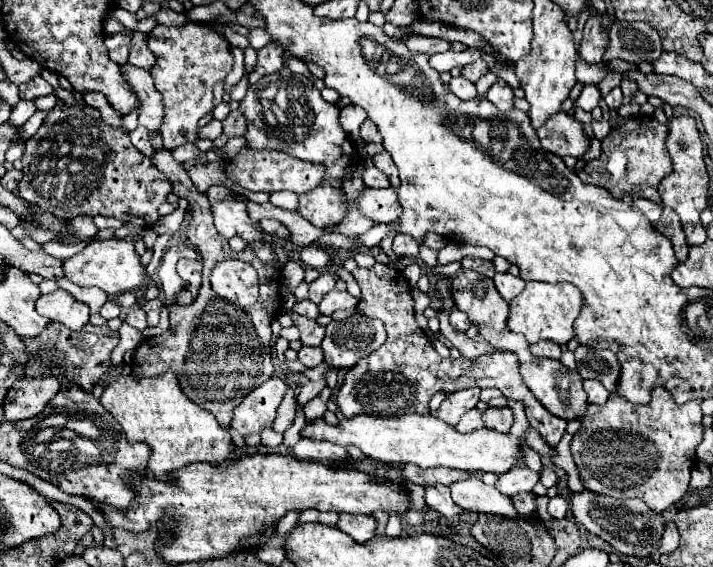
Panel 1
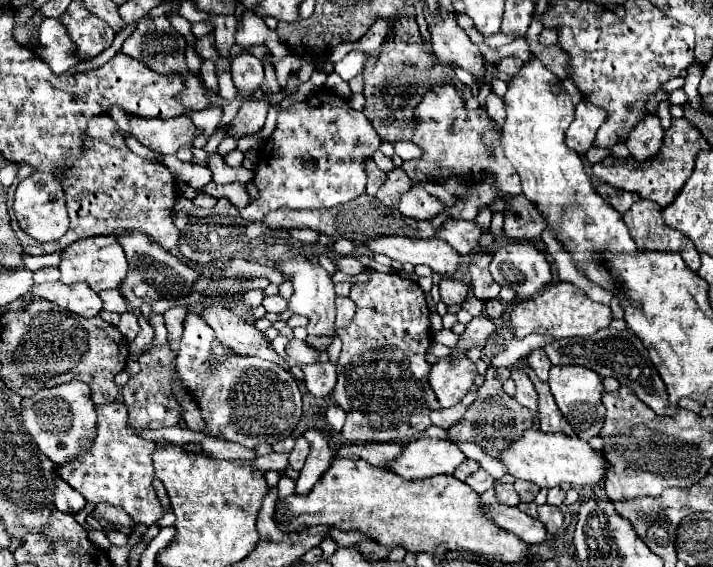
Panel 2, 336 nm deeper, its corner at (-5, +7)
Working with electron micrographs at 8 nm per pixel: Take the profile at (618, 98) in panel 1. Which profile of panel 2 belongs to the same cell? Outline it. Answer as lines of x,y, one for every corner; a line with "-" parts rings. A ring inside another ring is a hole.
650,115
630,133
628,137
628,149
630,157
636,161
648,161
660,153
660,147
664,143
664,129
660,125
660,119

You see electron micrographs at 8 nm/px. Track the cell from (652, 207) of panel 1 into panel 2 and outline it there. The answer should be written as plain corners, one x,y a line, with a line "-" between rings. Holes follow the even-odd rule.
600,185
598,187
598,193
600,197
612,205
618,213
626,213
634,201
638,201
638,195
632,193
632,191
624,191
624,189
616,189
612,185

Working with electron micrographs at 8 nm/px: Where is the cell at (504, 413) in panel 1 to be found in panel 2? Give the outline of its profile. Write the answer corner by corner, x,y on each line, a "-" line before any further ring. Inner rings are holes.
490,367
486,371
486,381
484,385
476,391
476,401
466,409
464,417
448,429
448,441
472,441
472,443
482,443
482,441
516,441
524,429
530,429
534,425
534,415
530,409
522,407
514,397
506,395
502,389
502,383
510,377
508,367

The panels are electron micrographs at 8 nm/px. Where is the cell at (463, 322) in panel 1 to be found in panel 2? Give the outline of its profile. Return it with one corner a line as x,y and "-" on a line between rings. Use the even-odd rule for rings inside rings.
442,277
440,283
440,297
446,305
456,305
456,303
464,303
466,301
466,295
468,295
468,287
458,281
458,279
452,279
452,277

